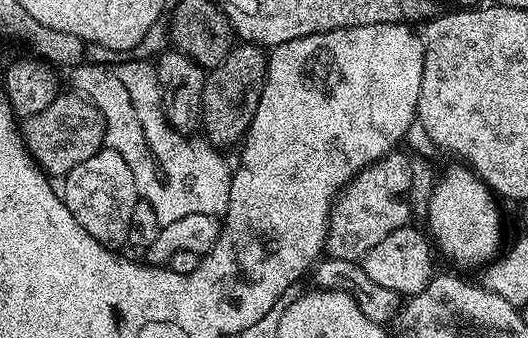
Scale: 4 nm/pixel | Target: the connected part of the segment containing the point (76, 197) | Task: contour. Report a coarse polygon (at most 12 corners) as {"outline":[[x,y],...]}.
{"outline":[[107,146],[69,169],[62,195],[95,240],[127,230],[138,189]]}

